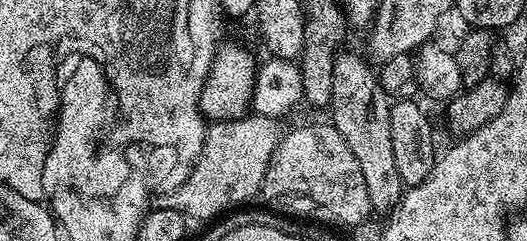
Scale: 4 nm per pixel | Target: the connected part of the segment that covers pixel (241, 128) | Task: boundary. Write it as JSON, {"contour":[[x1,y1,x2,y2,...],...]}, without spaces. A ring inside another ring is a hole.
{"contour":[[246,115,234,121,214,121,206,128,205,142,189,178,170,193,156,198,160,209,177,210,187,219,211,221,243,204,261,192,273,153,281,142,283,129,271,117]]}

